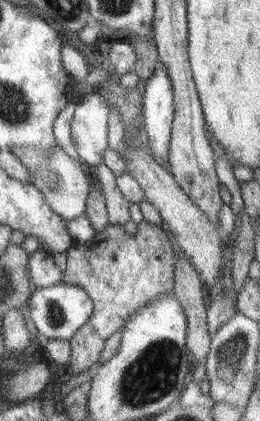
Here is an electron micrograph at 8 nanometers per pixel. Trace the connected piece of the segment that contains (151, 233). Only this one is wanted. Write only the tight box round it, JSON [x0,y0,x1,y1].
[62,219,177,375]

